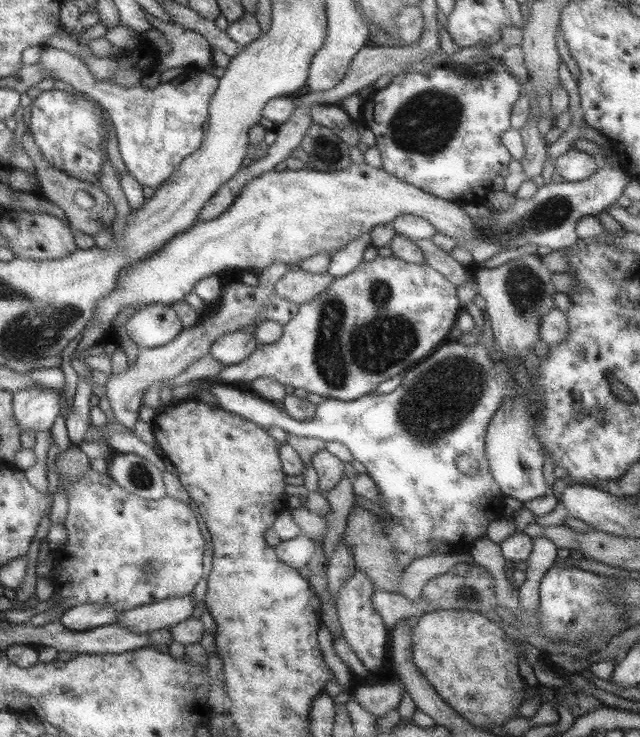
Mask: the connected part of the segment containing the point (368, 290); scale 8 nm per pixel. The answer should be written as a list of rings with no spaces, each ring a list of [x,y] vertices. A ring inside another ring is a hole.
[[[395,256],[376,257],[375,260],[370,262],[363,261],[350,274],[335,278],[328,287],[328,290],[321,292],[312,302],[300,304],[298,314],[295,314],[290,322],[283,325],[283,335],[276,342],[259,344],[248,358],[245,358],[238,364],[227,365],[218,376],[210,379],[210,381],[237,385],[239,382],[251,383],[258,377],[269,376],[279,380],[282,384],[290,384],[294,388],[304,389],[308,393],[320,395],[325,399],[342,401],[358,400],[362,396],[376,391],[380,382],[384,382],[397,374],[404,374],[404,370],[416,366],[414,362],[422,362],[426,357],[431,355],[440,344],[445,342],[445,338],[449,336],[452,326],[456,324],[457,318],[462,311],[463,309],[461,308],[455,284],[431,265],[427,263],[423,265],[410,264],[410,262],[406,262],[406,260]]]

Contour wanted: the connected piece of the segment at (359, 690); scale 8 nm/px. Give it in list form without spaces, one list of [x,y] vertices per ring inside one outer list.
[[[385,679],[375,685],[353,686],[352,698],[378,719],[397,709],[405,687],[401,680]]]

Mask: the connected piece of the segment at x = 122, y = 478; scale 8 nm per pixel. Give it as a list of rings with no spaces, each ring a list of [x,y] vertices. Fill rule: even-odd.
[[[120,453],[108,464],[108,474],[128,492],[147,499],[166,497],[163,472],[136,453]]]

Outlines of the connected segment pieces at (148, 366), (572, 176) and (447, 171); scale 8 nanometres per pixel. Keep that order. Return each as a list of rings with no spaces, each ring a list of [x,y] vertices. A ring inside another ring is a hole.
[[[274,263],[268,270],[259,272],[260,282],[256,286],[244,284],[239,280],[226,278],[223,285],[223,297],[218,311],[208,316],[206,322],[183,330],[174,340],[157,346],[156,348],[139,347],[138,356],[133,366],[129,366],[124,372],[108,375],[106,386],[108,400],[115,414],[116,420],[126,429],[134,431],[134,424],[138,420],[138,412],[144,405],[144,395],[155,382],[172,380],[180,376],[193,362],[208,356],[214,342],[229,332],[242,330],[251,325],[259,314],[265,312],[267,302],[275,294],[274,285],[278,279],[290,270],[290,266],[284,263]]]
[[[569,149],[556,161],[556,171],[565,181],[578,182],[590,178],[598,169],[599,160],[577,149]]]
[[[482,57],[478,63],[467,65],[443,65],[437,66],[434,70],[422,74],[408,70],[402,74],[392,77],[390,84],[384,88],[377,89],[375,93],[365,100],[363,113],[360,118],[366,121],[366,126],[376,135],[378,150],[382,158],[382,168],[384,171],[396,176],[396,179],[412,184],[420,188],[423,192],[428,192],[432,196],[455,202],[481,203],[492,190],[493,180],[500,174],[501,170],[509,168],[513,159],[510,152],[501,144],[501,137],[506,130],[511,129],[511,114],[514,104],[518,100],[520,92],[519,82],[511,75],[507,66],[503,64],[500,57]]]

